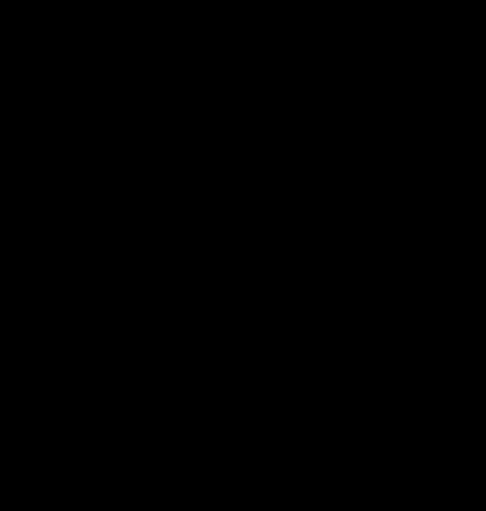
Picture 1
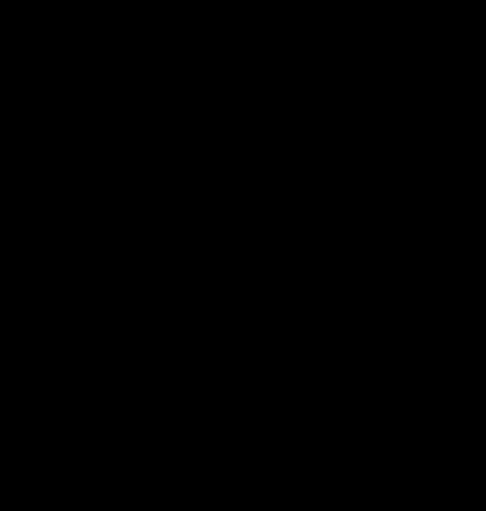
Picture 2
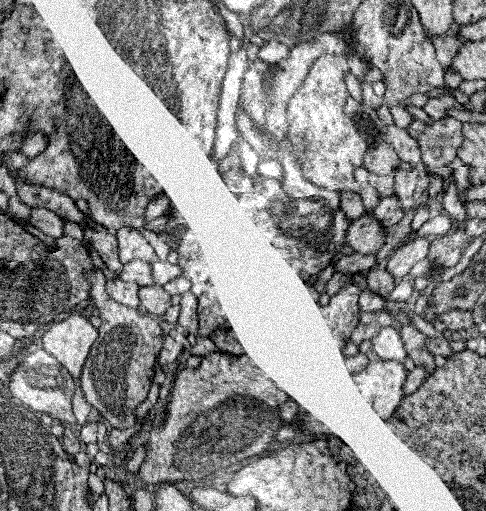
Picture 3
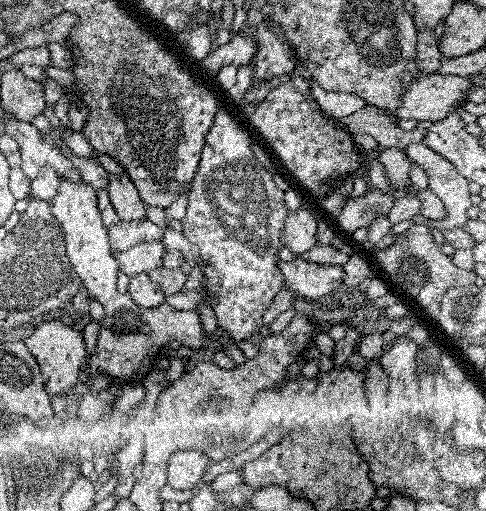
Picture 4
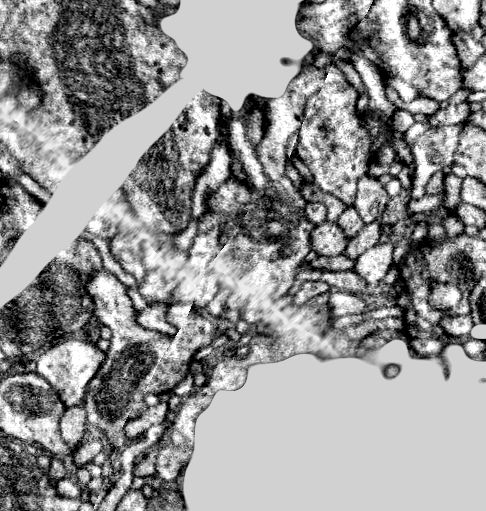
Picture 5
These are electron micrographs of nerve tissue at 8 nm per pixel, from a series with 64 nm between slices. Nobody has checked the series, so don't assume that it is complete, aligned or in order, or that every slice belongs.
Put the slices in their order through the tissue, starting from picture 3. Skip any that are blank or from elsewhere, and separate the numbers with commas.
3, 5, 4

